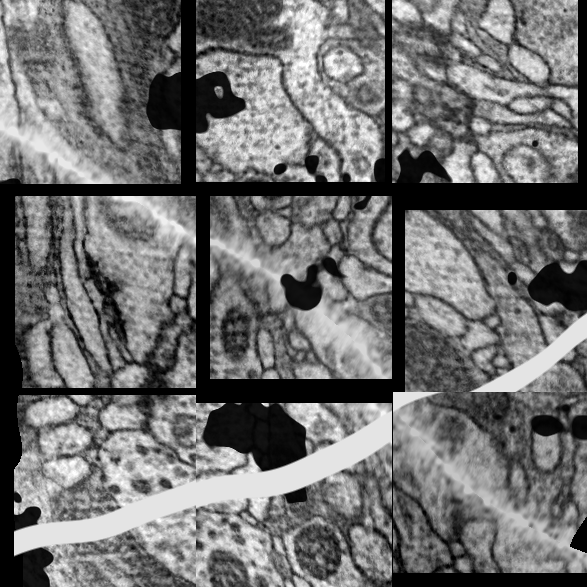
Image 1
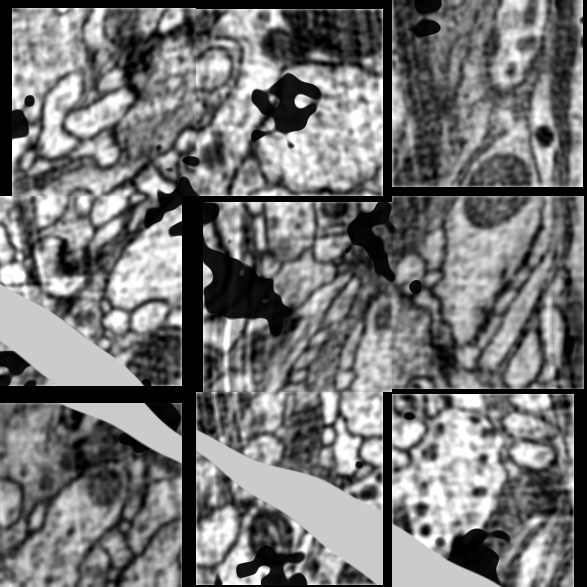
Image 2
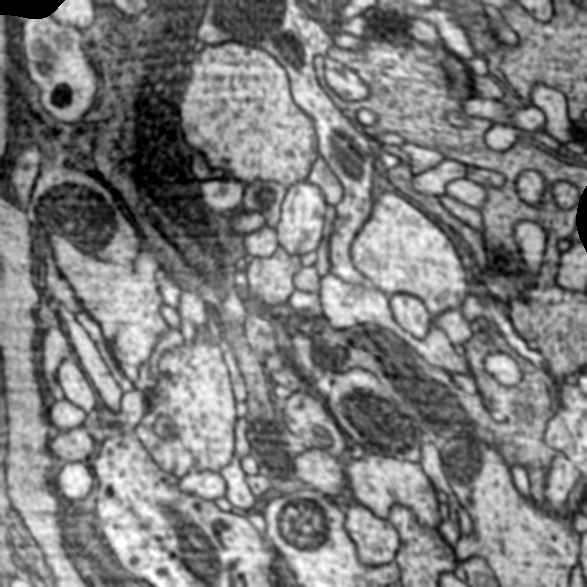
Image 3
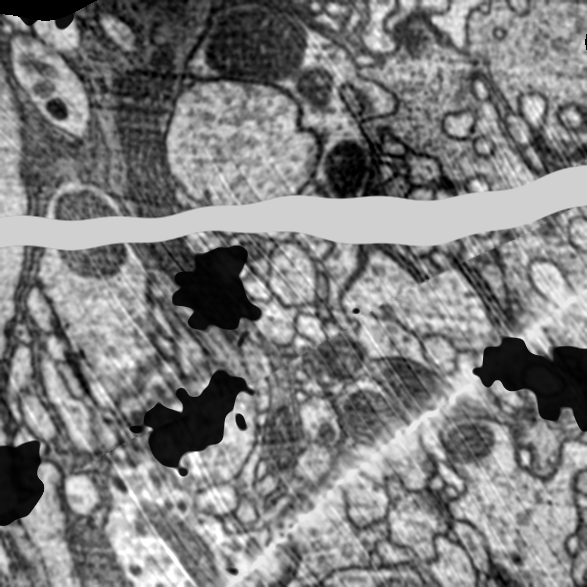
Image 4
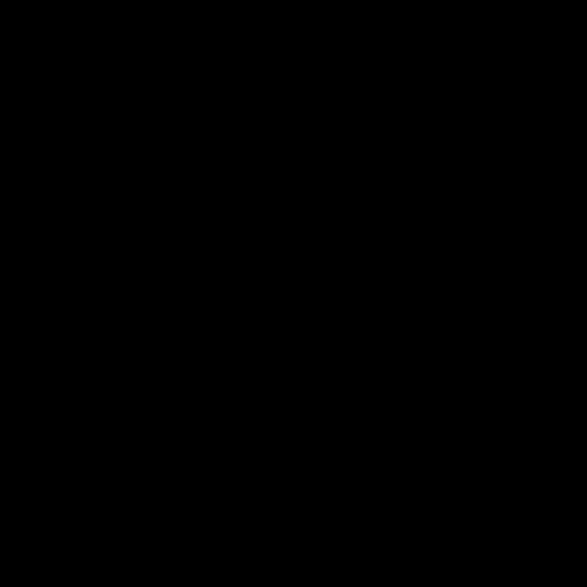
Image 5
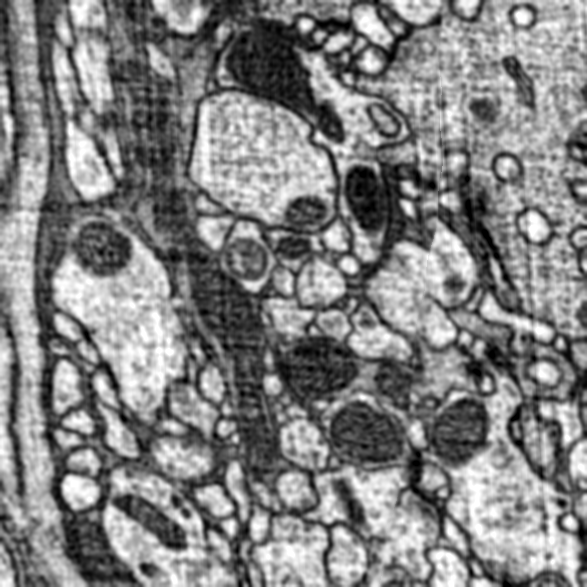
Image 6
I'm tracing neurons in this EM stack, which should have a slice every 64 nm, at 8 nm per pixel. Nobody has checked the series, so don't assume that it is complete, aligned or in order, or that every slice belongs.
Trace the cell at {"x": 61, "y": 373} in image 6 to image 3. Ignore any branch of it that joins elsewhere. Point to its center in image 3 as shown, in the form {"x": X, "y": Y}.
{"x": 56, "y": 347}

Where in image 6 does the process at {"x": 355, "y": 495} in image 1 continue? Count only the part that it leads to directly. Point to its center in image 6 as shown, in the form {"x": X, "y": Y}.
{"x": 294, "y": 486}

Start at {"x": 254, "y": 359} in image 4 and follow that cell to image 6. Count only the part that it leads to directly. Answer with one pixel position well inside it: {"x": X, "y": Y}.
{"x": 273, "y": 384}

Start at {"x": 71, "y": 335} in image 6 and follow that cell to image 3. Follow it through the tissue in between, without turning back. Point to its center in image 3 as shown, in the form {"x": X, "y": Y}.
{"x": 61, "y": 290}

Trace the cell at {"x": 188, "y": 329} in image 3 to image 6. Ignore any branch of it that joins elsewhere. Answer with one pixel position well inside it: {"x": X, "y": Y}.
{"x": 211, "y": 384}

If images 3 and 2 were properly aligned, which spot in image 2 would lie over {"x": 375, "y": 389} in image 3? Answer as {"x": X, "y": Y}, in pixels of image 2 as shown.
{"x": 217, "y": 391}

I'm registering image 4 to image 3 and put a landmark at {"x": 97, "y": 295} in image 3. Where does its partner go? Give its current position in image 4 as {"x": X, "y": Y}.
{"x": 73, "y": 308}

